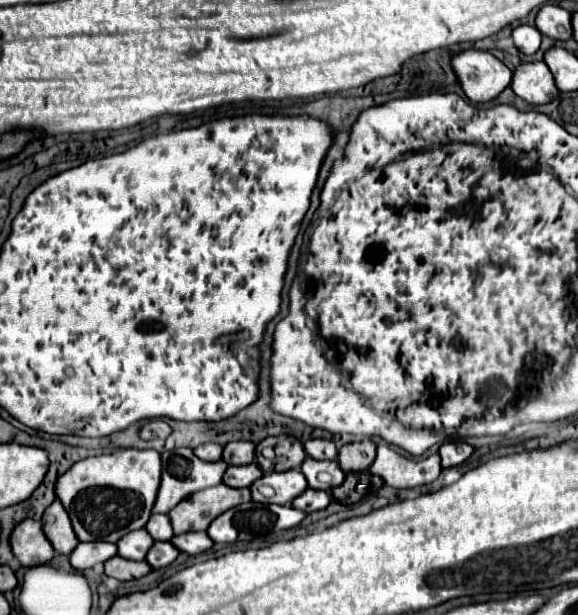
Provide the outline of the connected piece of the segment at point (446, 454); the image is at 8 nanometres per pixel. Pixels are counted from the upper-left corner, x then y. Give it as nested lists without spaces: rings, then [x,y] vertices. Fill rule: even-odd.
[[[445,442],[439,450],[441,454],[441,466],[443,468],[451,468],[451,466],[459,466],[461,462],[465,462],[473,452],[473,446],[467,442]]]

